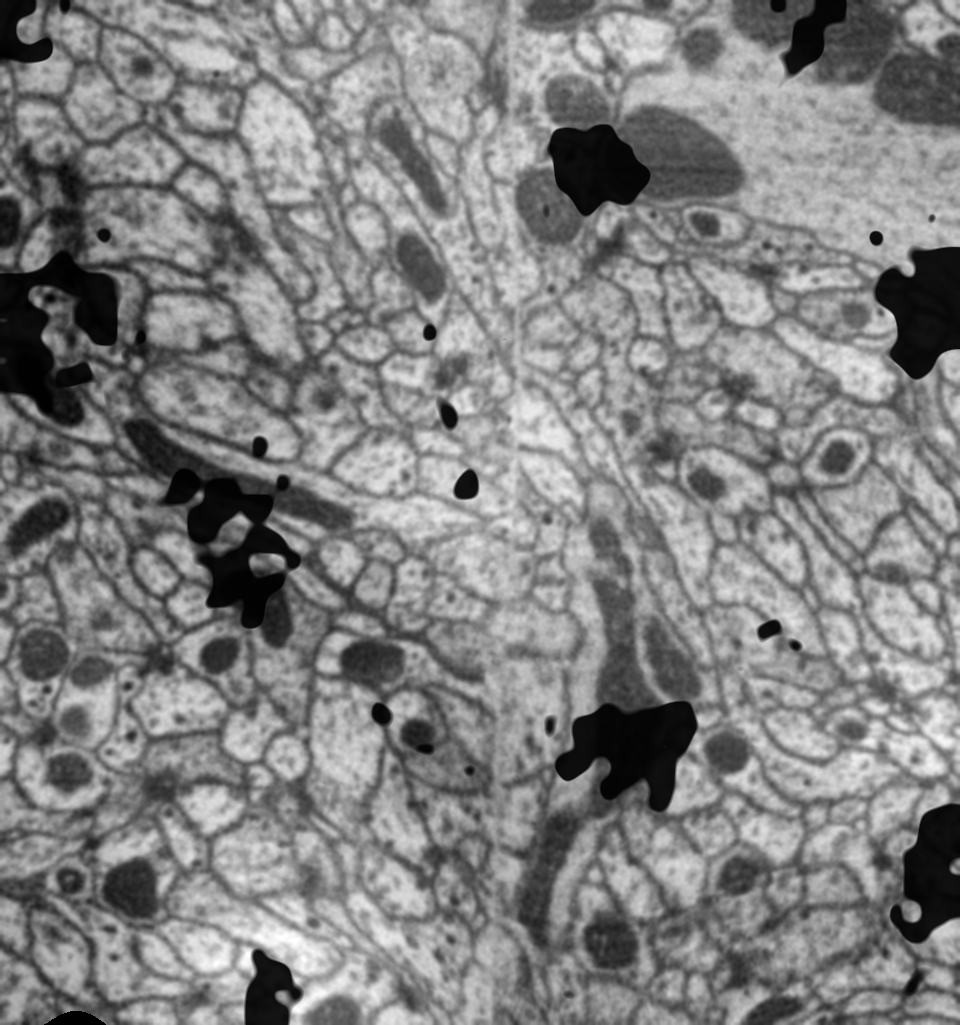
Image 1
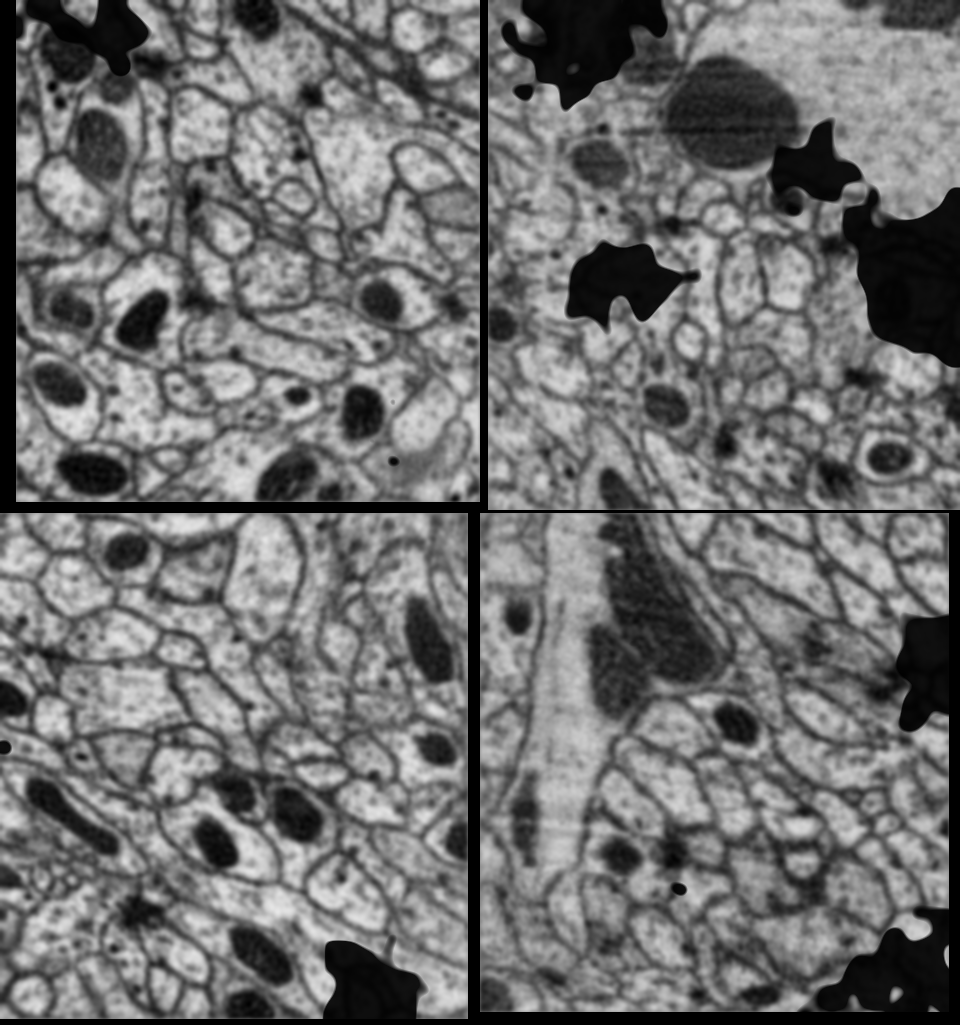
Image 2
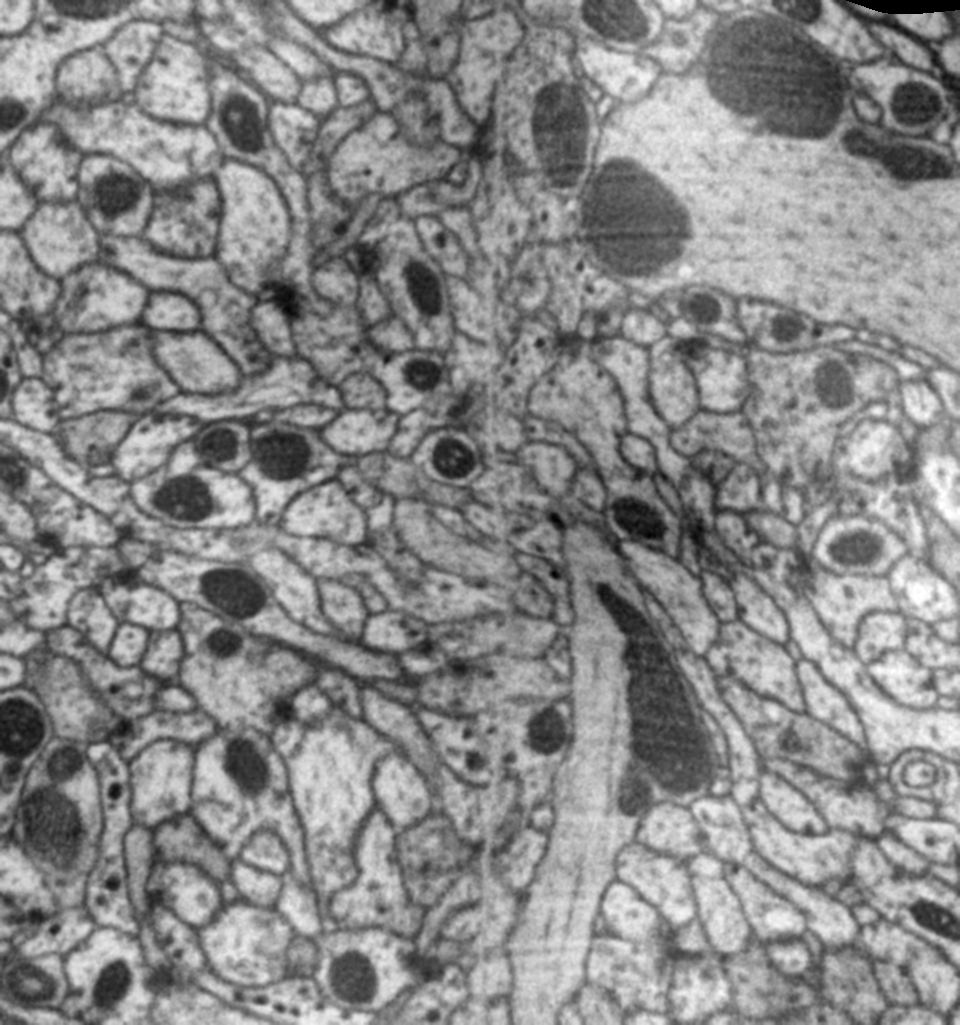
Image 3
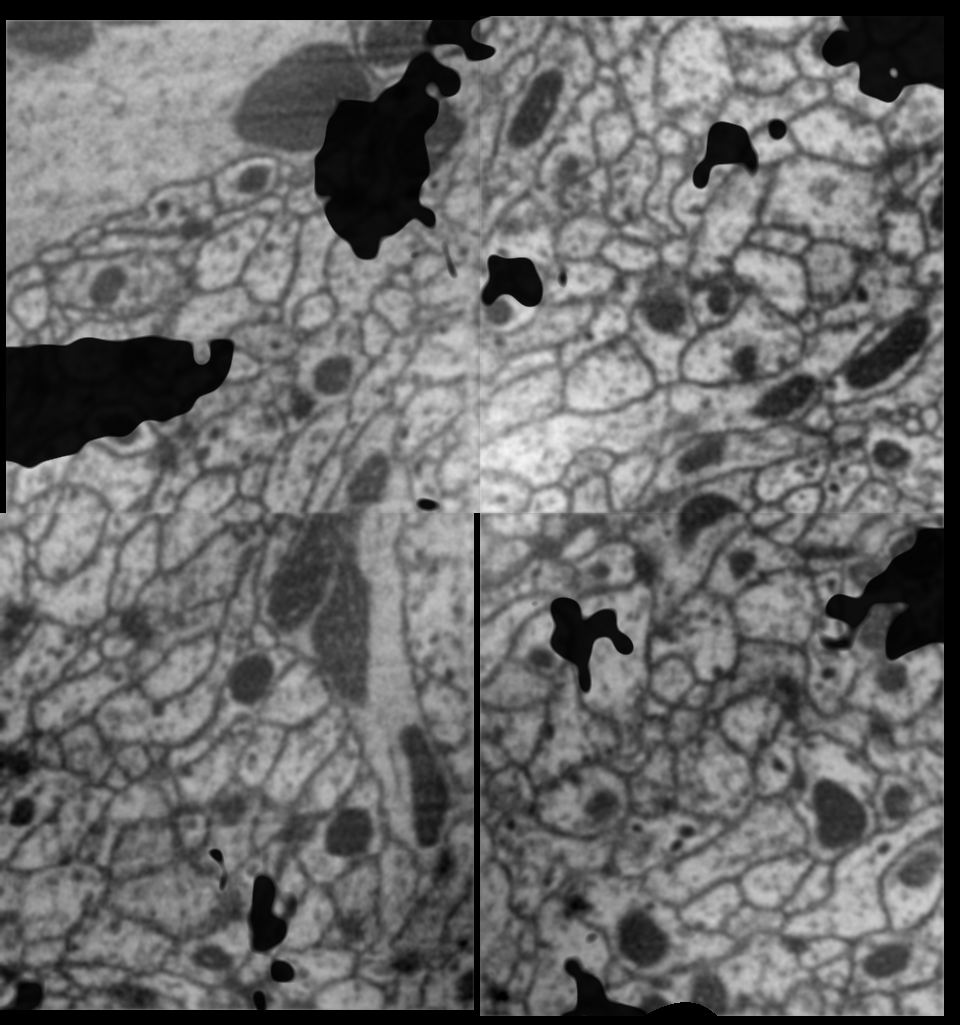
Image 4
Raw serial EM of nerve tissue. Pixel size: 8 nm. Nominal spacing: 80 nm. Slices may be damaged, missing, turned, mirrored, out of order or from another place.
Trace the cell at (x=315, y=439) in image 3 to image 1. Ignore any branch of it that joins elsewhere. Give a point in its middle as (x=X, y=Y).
(x=327, y=421)

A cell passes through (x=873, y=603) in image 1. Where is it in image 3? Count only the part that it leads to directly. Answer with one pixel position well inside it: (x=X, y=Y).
(x=904, y=678)

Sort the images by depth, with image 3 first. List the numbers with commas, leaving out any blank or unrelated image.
3, 2, 4, 1

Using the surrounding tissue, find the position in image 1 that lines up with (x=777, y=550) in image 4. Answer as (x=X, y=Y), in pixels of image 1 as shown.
(x=182, y=644)

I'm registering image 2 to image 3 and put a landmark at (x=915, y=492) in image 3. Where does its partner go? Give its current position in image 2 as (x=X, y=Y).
(x=959, y=409)

